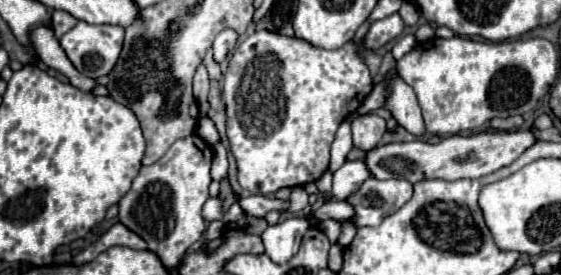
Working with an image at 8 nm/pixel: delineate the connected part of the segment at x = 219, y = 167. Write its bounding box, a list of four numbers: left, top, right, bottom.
[212,142,228,180]

